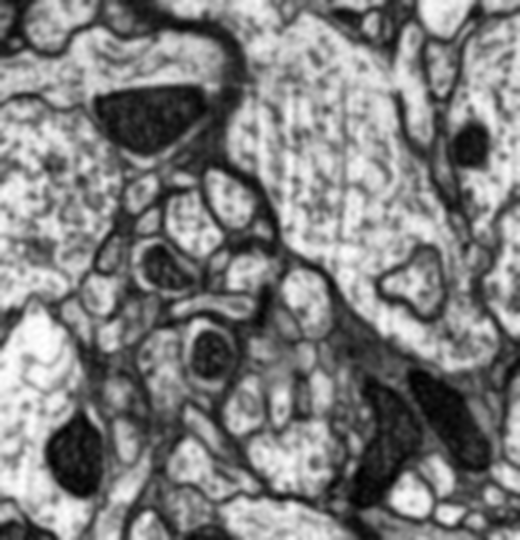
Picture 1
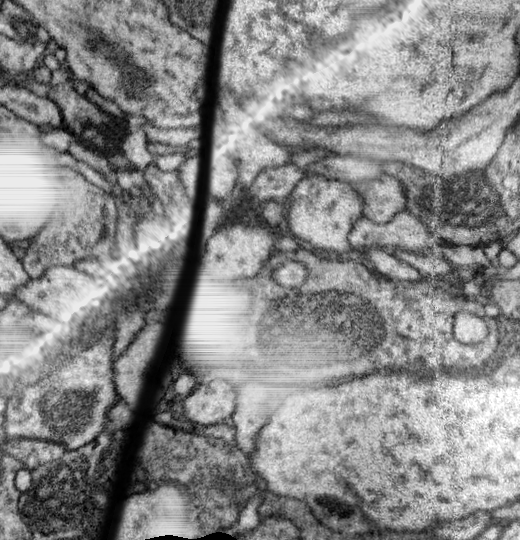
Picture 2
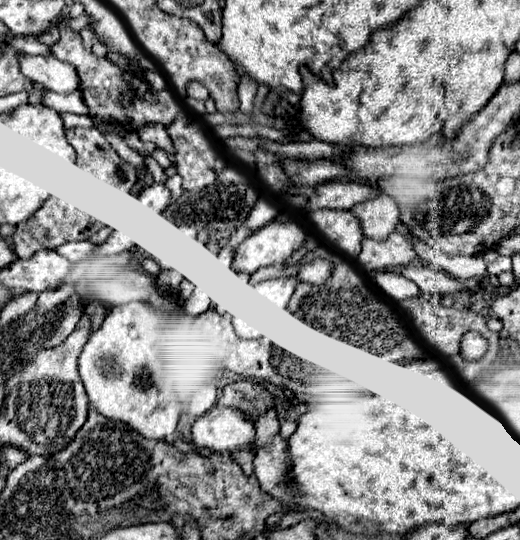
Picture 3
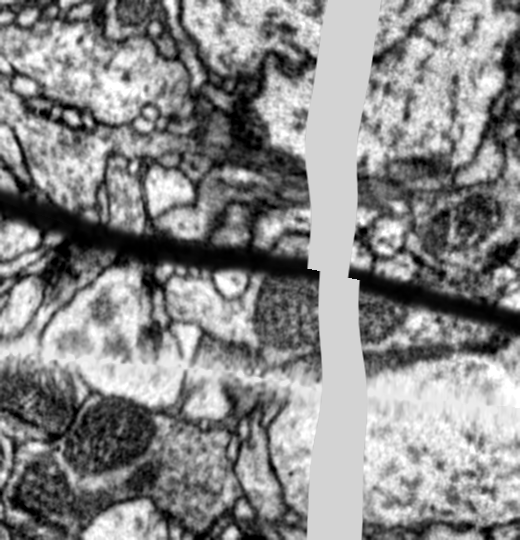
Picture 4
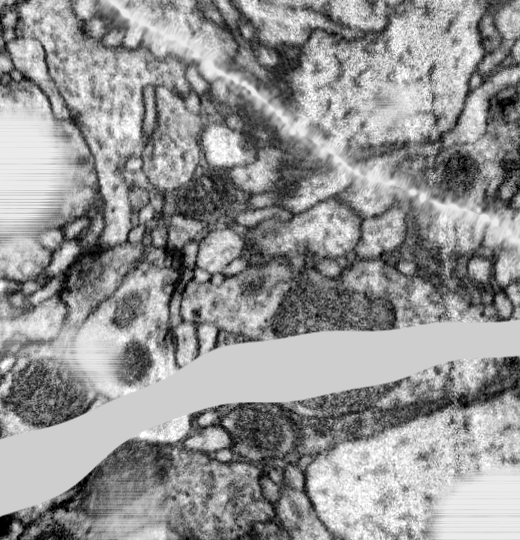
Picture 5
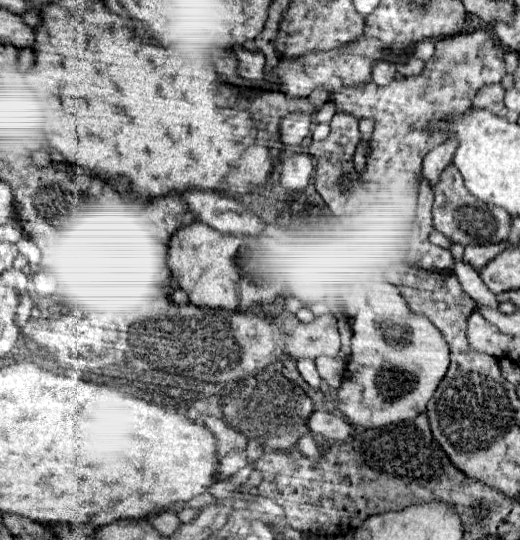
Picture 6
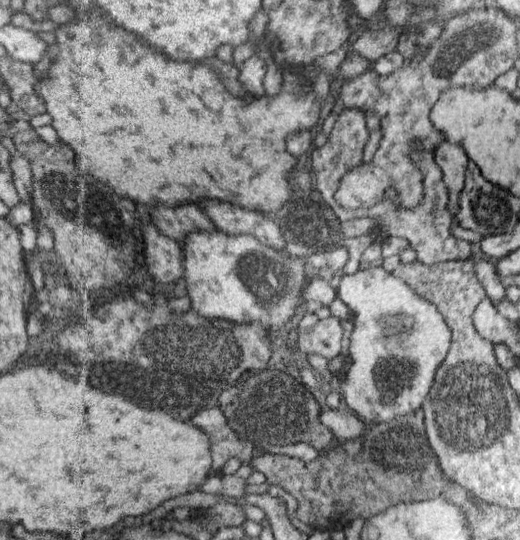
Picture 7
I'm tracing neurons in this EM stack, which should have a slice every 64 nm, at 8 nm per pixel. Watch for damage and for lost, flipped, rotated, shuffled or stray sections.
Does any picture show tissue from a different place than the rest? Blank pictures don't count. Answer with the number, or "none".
1

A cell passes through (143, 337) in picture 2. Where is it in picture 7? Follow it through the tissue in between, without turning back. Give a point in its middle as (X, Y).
(397, 346)

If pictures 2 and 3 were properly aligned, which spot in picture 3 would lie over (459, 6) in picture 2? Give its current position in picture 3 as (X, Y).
(455, 17)

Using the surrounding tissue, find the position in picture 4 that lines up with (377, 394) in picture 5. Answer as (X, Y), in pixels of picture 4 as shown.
(380, 327)

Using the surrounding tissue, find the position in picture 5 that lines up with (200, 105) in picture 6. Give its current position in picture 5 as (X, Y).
(310, 95)

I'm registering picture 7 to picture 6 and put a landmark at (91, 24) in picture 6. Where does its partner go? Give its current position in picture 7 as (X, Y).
(94, 38)

